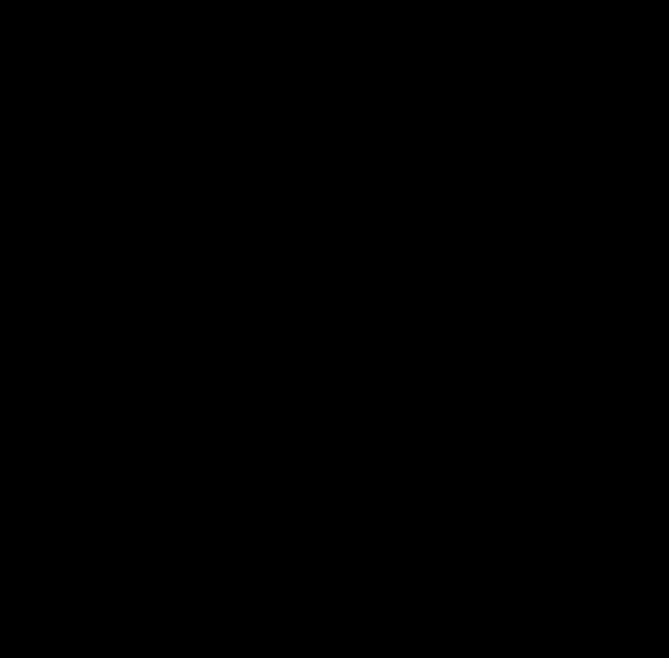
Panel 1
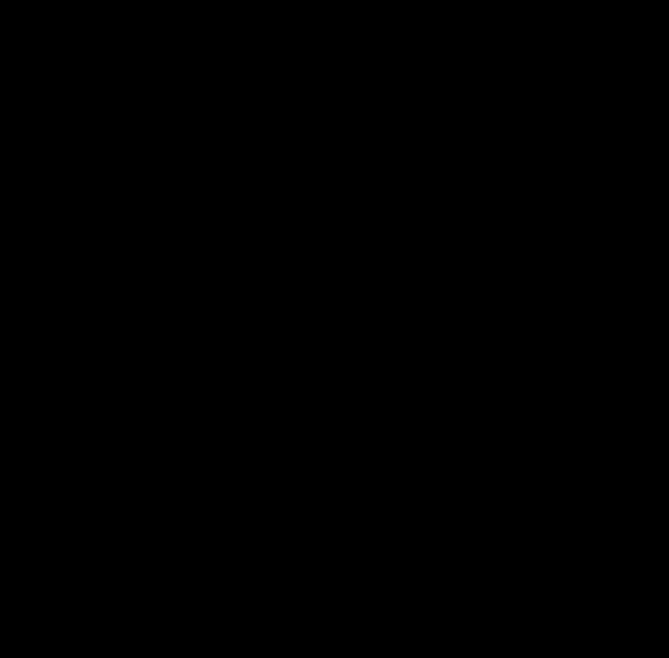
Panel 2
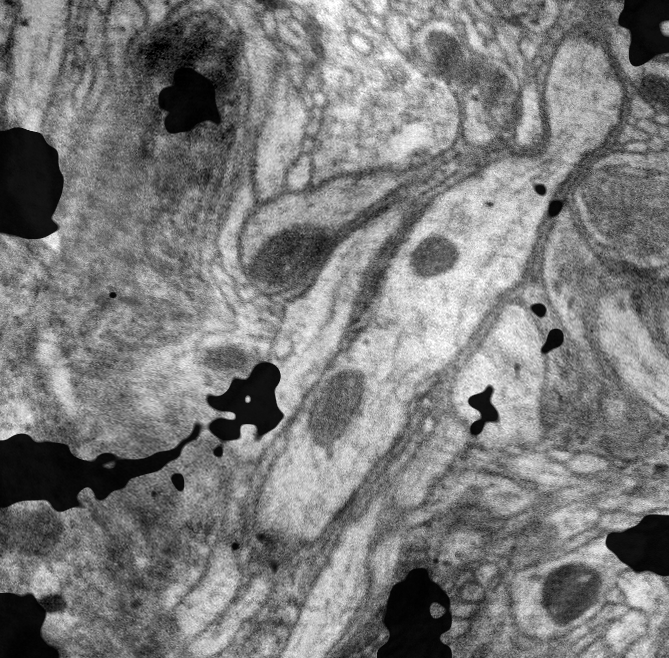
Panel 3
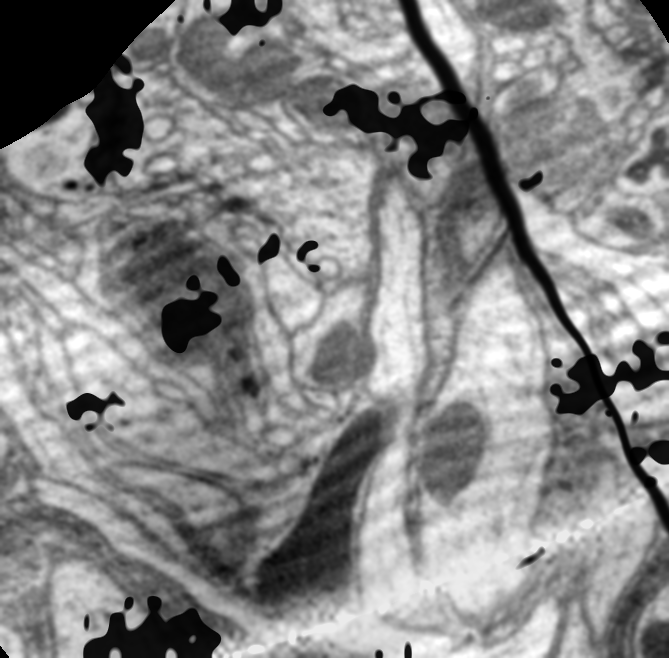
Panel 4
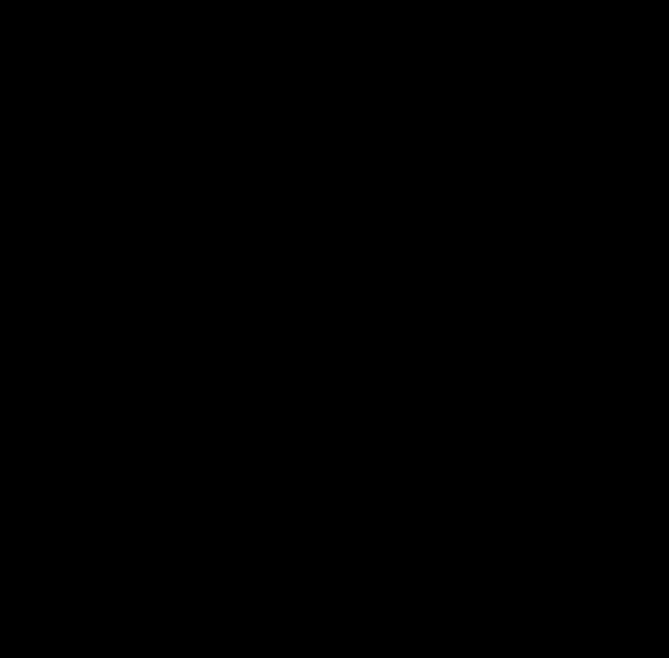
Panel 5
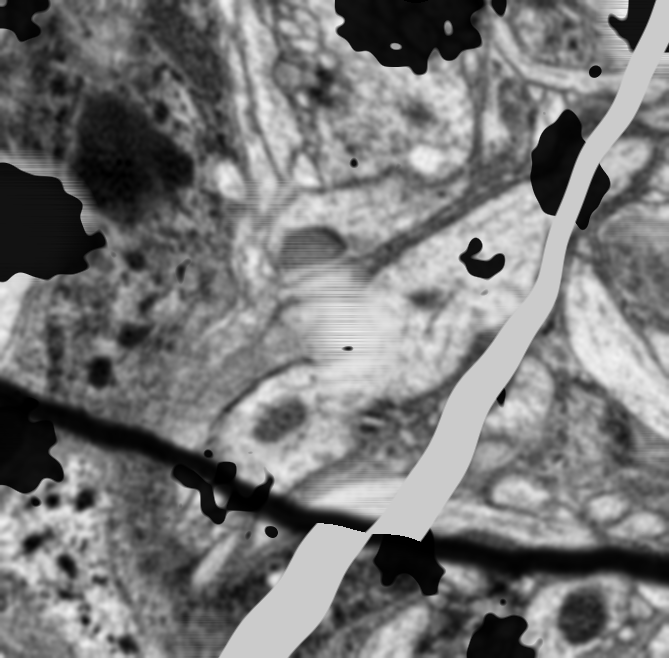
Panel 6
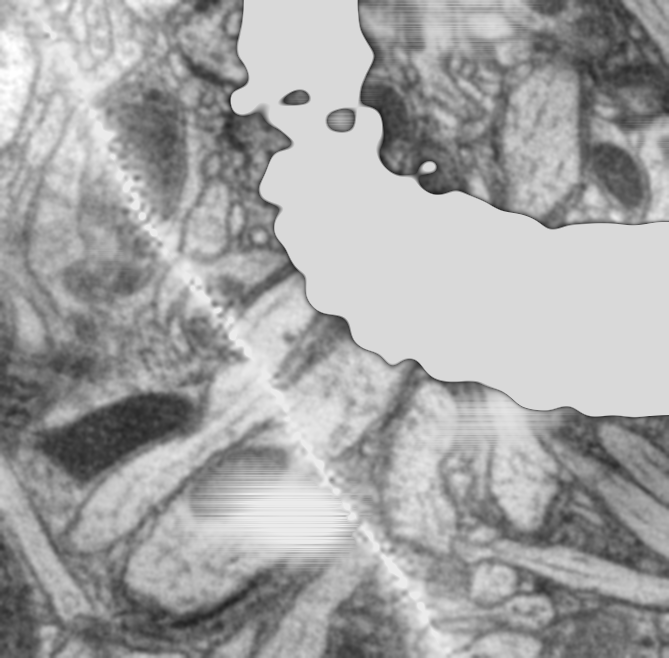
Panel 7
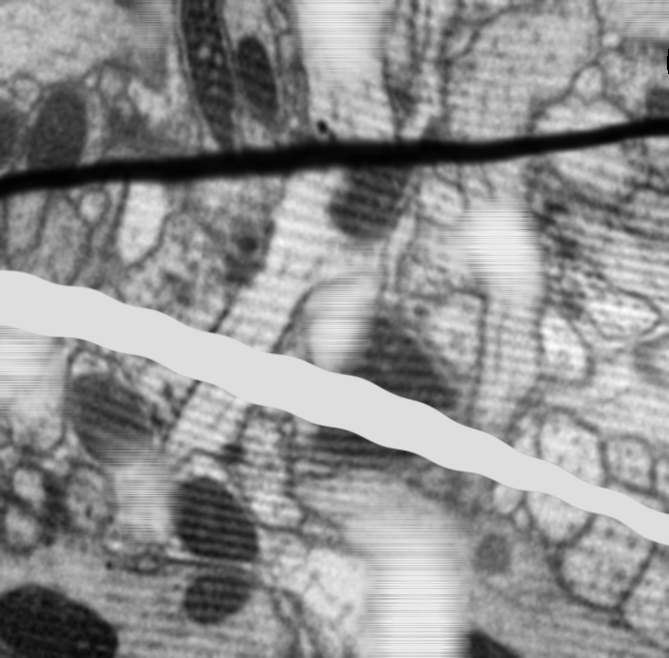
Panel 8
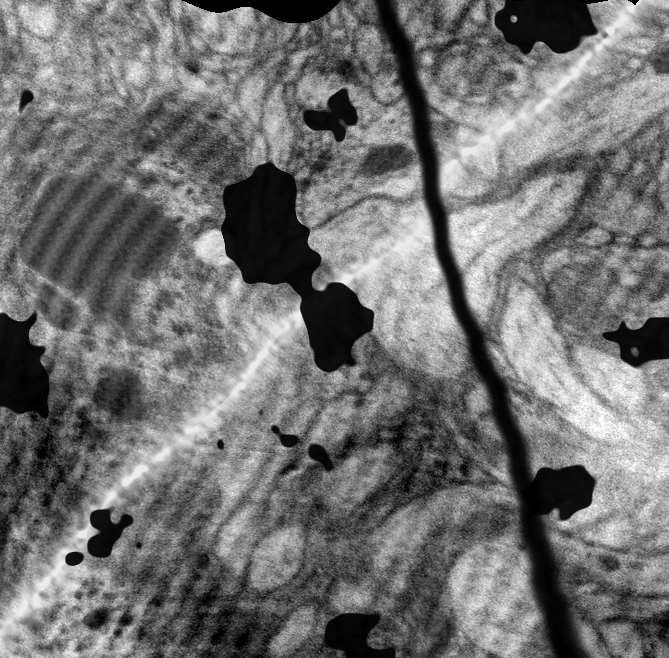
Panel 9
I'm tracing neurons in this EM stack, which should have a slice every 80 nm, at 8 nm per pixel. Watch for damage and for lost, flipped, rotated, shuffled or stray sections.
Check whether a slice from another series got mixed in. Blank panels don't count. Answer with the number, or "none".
8

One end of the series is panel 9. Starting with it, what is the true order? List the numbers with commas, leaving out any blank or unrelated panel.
9, 6, 3, 7, 4

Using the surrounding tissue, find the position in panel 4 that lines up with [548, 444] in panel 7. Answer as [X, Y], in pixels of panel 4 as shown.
[636, 250]

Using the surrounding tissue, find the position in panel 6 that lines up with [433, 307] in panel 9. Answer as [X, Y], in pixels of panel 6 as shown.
[425, 308]

